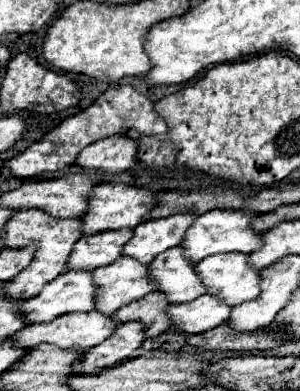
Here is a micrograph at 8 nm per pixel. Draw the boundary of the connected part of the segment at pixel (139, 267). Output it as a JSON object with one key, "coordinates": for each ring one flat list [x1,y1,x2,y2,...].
{"coordinates":[[121,256,117,262,97,268,93,274,97,274,97,286,101,286,95,308,103,314,113,314,129,302,159,290,149,276,149,266,131,256]]}

